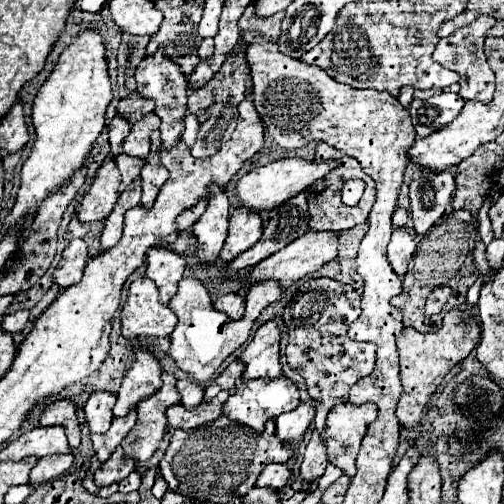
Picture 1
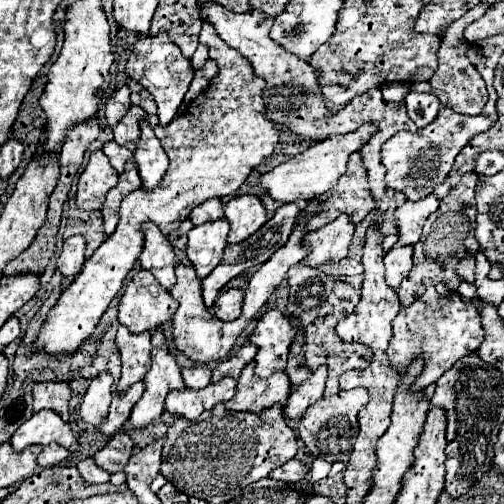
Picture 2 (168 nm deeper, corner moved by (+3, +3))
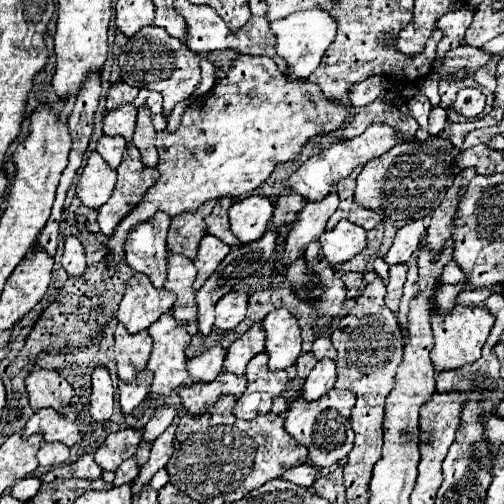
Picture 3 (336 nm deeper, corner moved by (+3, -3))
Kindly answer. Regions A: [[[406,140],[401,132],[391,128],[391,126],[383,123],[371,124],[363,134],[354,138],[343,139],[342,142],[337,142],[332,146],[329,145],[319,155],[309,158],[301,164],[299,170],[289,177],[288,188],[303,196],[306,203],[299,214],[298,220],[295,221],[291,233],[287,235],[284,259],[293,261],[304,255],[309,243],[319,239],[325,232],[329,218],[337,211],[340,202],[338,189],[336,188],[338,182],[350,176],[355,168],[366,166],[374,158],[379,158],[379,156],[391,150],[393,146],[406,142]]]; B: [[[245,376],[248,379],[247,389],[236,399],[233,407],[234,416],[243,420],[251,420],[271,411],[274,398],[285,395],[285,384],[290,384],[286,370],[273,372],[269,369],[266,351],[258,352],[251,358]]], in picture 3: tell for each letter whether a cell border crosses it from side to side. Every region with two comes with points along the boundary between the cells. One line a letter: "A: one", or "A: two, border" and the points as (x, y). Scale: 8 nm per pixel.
A: two, border (335, 185), (321, 199), (306, 201)
B: one

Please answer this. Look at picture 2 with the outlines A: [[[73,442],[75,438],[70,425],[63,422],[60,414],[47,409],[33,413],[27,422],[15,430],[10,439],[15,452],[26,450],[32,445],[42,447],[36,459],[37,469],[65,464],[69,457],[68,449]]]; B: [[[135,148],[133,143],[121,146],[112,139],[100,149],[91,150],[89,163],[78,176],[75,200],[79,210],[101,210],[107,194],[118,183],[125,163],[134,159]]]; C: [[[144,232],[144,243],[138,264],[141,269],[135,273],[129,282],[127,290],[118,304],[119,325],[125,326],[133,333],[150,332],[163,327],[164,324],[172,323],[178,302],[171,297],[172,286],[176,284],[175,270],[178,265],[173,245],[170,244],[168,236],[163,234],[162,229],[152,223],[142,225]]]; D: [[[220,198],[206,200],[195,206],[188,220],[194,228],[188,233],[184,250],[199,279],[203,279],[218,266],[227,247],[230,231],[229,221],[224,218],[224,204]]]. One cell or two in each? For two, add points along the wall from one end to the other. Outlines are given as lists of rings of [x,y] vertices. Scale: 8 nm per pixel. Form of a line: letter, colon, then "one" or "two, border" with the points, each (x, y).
A: two, border (42, 447), (55, 441), (67, 449)
B: two, border (100, 148), (110, 165), (119, 174)
C: two, border (141, 269), (146, 269), (167, 291)
D: two, border (223, 217), (207, 220), (194, 226)

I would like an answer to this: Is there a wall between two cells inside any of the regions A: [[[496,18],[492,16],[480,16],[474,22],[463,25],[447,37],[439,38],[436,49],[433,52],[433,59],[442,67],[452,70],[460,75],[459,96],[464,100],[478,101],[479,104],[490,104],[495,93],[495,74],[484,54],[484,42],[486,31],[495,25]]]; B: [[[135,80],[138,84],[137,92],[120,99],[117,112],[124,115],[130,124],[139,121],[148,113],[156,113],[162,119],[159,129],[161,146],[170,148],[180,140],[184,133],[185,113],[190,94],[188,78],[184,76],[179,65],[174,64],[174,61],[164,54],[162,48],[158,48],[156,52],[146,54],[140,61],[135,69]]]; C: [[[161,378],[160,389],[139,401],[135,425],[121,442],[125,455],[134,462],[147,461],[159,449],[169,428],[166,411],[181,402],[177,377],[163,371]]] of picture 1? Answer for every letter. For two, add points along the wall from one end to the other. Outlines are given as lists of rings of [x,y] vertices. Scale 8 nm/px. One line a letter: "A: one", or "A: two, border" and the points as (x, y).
A: one
B: two, border (136, 92), (139, 92), (153, 102), (153, 112)
C: one

